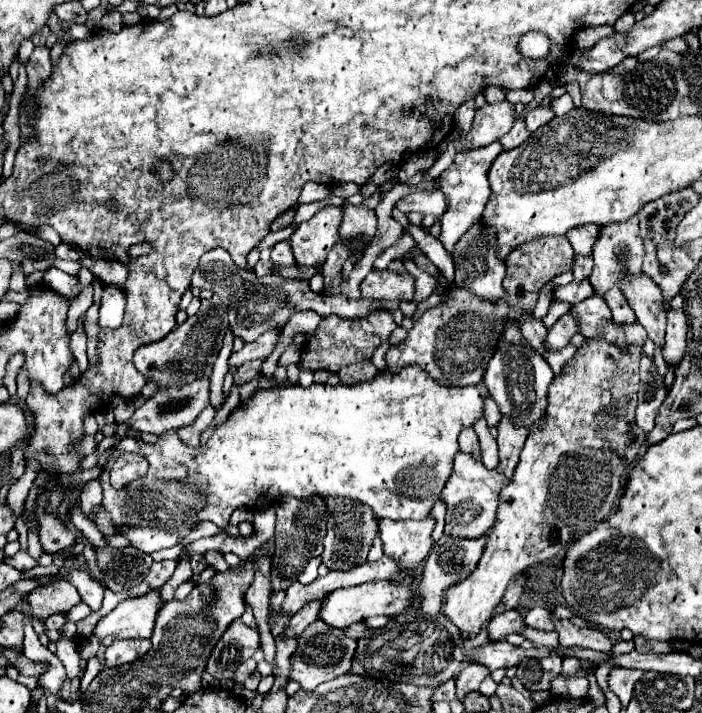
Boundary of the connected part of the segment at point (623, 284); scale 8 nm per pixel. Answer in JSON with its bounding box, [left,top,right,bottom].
[619,274,665,348]

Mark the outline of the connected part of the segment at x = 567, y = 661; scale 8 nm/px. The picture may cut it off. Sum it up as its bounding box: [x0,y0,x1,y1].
[563,658,583,676]

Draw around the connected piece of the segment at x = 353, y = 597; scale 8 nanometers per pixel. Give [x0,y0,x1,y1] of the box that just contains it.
[321,580,413,628]

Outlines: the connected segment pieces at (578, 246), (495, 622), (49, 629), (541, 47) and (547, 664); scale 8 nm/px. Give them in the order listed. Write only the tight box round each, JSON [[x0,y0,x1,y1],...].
[[565,224,599,254],[487,610,523,642],[45,614,67,644],[519,32,551,58],[517,656,561,690]]

